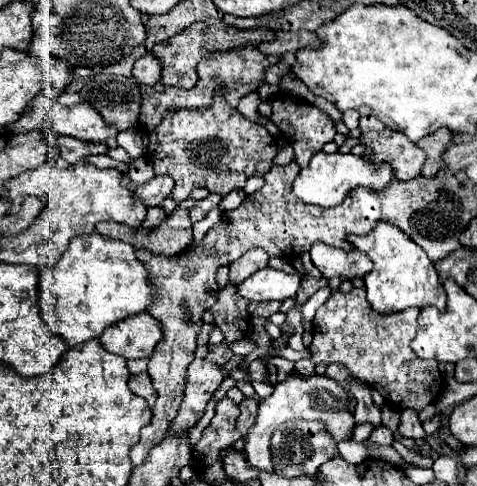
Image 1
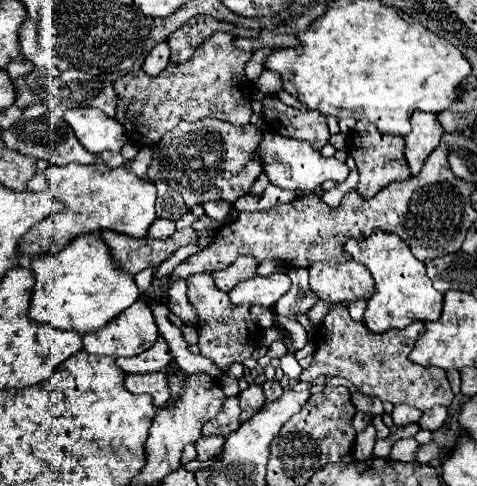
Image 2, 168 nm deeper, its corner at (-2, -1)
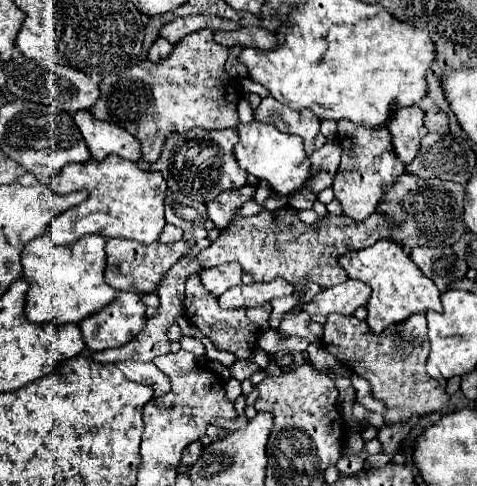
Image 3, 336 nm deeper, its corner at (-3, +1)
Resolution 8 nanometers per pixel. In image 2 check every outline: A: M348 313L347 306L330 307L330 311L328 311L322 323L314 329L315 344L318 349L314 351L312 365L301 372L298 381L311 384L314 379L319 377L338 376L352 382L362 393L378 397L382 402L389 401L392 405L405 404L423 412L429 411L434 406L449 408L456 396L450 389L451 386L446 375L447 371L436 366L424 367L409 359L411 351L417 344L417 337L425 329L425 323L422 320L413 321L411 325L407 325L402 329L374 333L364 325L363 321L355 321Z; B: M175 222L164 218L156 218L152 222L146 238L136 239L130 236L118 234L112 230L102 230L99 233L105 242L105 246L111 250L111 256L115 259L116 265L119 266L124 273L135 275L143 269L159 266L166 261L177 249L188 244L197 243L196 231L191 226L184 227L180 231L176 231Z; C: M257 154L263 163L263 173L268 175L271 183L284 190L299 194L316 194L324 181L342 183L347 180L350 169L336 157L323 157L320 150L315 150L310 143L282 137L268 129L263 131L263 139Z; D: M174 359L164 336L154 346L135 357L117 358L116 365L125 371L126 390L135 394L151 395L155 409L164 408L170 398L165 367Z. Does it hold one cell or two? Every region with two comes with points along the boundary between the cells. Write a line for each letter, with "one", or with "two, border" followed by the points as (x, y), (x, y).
A: one
B: two, border (176, 231), (168, 237), (161, 239), (147, 236)
C: one
D: two, border (163, 371), (130, 372), (125, 374)

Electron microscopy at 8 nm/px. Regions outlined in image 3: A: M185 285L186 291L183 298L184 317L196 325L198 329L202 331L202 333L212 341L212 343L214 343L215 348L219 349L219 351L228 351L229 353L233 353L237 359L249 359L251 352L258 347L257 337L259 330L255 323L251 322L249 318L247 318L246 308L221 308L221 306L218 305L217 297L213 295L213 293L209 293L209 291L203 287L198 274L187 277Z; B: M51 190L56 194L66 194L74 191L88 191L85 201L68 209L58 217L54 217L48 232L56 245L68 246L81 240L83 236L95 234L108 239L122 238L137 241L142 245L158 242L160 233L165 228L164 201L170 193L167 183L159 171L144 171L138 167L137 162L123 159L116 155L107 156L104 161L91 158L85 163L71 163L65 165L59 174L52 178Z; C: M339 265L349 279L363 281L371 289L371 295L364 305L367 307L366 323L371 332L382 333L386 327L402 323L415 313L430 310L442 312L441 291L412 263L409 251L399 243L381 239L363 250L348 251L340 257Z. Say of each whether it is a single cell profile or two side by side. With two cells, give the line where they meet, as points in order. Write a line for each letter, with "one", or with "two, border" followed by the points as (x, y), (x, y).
A: one
B: one
C: one

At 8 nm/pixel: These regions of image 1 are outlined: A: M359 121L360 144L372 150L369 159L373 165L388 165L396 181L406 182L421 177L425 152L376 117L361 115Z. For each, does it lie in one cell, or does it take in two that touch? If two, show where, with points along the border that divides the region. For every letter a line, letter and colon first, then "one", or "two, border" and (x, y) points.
A: one

